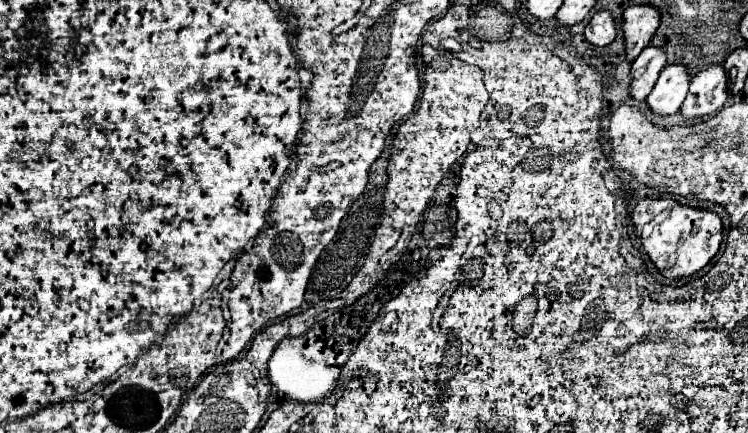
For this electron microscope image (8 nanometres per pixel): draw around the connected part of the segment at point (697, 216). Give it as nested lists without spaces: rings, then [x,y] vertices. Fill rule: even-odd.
[[[646,198],[638,202],[632,212],[632,222],[644,252],[658,272],[670,280],[688,278],[700,272],[716,256],[722,242],[722,220],[714,212],[688,208],[668,198]]]

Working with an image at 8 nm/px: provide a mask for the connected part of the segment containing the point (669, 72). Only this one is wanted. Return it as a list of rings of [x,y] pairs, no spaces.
[[[672,64],[660,72],[660,78],[654,90],[648,94],[646,104],[658,116],[676,114],[682,106],[682,100],[686,98],[688,84],[690,76],[686,68],[682,68],[682,64]]]

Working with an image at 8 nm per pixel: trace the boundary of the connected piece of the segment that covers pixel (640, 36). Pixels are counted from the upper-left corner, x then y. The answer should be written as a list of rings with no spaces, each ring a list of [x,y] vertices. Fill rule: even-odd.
[[[630,6],[624,10],[624,46],[626,46],[626,60],[634,62],[636,56],[650,44],[654,32],[660,24],[660,14],[652,6]]]

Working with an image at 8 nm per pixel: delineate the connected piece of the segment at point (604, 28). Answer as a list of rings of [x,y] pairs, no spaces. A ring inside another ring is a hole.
[[[600,10],[592,16],[592,20],[586,24],[584,36],[594,46],[608,46],[616,38],[616,24],[612,20],[612,14],[608,10]]]

